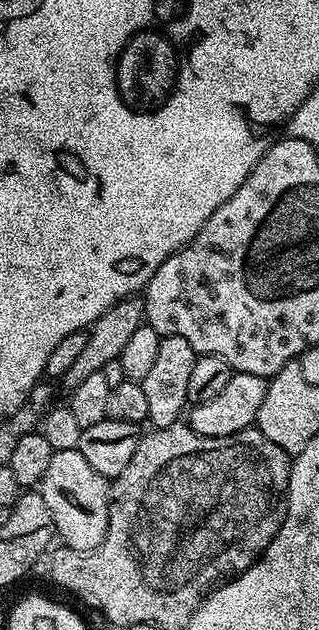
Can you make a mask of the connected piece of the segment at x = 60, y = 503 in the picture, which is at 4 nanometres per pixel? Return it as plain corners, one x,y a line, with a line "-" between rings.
79,449
53,451
50,469
46,469
46,477
42,477
38,490
42,501
46,501
46,509
50,509
56,534
62,537
64,546
71,551
93,551
104,544
108,532
110,481
82,457

